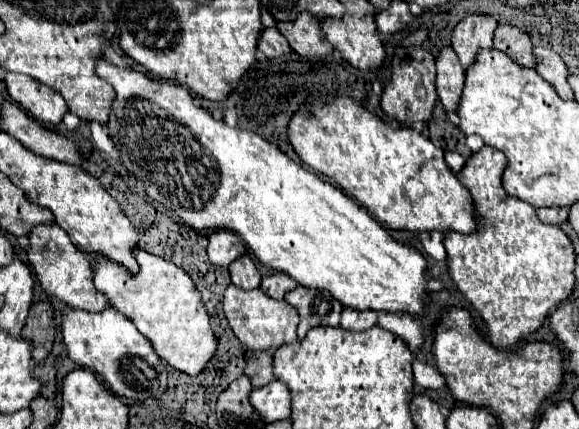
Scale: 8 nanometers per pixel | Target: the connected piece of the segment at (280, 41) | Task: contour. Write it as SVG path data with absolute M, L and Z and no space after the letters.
M276 27L262 31L258 49L260 49L268 59L278 59L278 57L282 57L282 55L292 53L286 37L284 37Z

